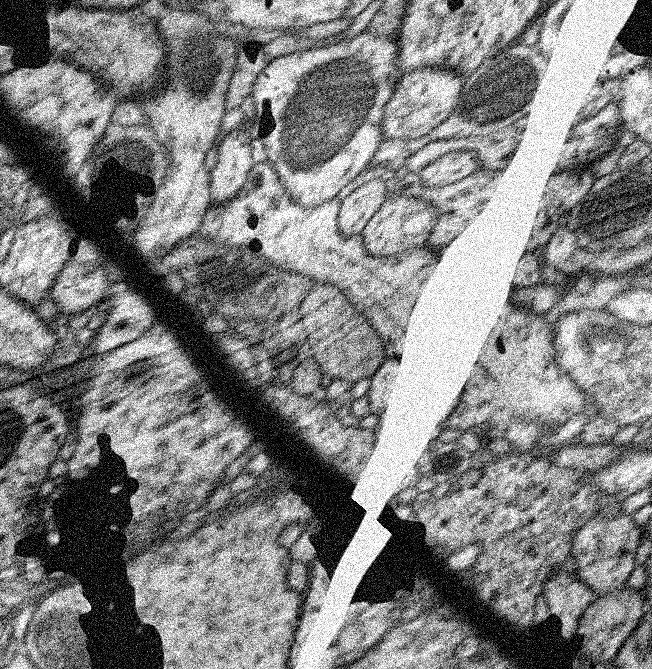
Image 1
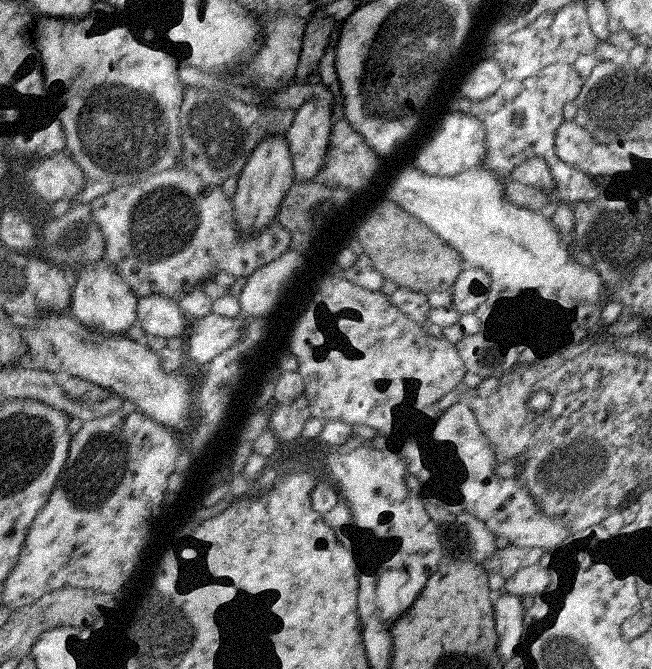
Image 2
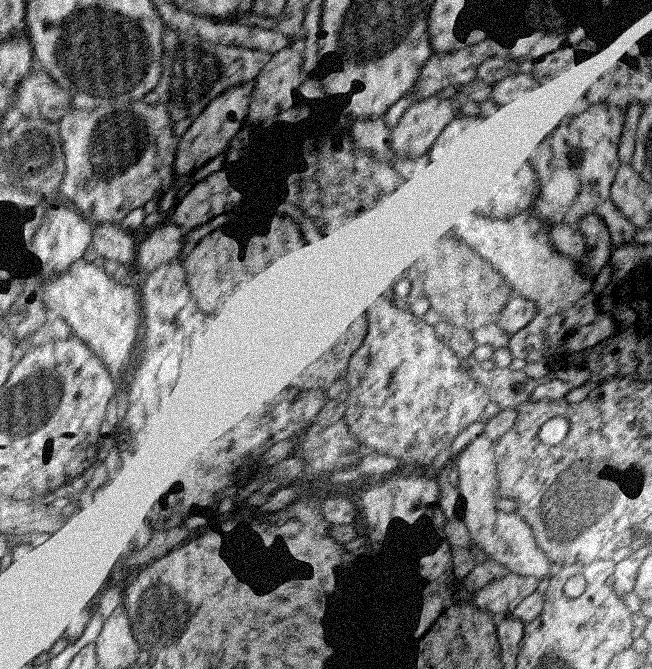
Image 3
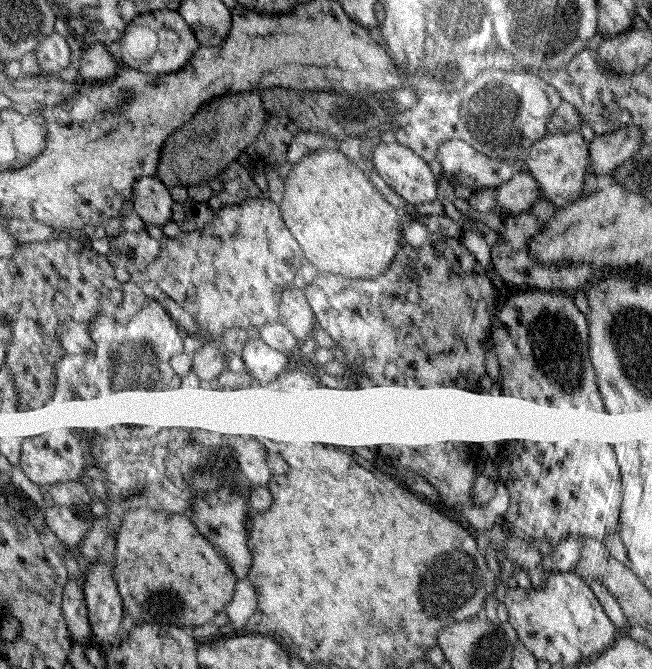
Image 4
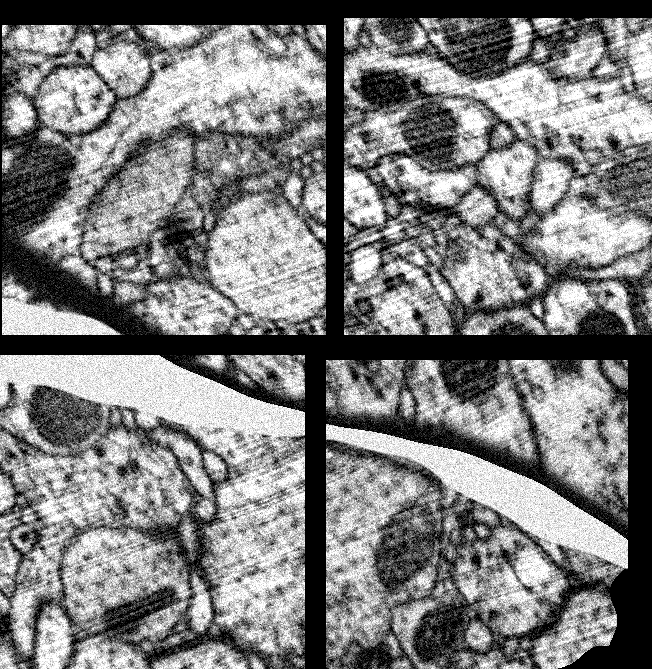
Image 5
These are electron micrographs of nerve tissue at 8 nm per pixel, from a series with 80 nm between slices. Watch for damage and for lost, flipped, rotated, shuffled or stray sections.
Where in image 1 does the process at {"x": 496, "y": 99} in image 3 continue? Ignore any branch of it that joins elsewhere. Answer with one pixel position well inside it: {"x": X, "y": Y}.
{"x": 451, "y": 169}

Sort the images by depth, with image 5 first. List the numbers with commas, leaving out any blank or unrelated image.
5, 4, 1, 2, 3

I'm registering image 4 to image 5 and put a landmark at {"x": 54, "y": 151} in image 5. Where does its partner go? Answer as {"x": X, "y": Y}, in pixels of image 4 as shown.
{"x": 133, "y": 87}

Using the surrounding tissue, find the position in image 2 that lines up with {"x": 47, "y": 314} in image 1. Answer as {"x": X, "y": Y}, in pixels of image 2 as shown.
{"x": 131, "y": 333}

